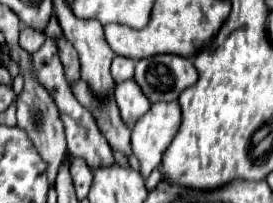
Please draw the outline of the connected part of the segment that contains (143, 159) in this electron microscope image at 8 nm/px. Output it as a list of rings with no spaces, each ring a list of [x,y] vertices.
[[[177,102],[151,104],[149,112],[139,118],[131,134],[131,150],[139,160],[141,176],[147,178],[159,164],[173,142],[181,124],[181,110]]]

